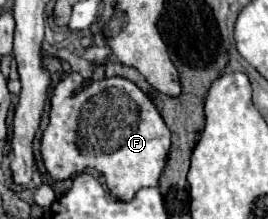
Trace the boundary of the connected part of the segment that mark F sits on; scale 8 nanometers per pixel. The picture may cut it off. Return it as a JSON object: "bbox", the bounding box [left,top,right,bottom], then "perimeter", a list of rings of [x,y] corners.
{"bbox":[41,72,171,201],"perimeter":[[[70,72],[51,92],[49,124],[41,141],[41,155],[49,175],[61,181],[77,173],[83,173],[85,167],[93,167],[105,175],[109,191],[121,201],[133,199],[133,195],[141,187],[155,187],[165,167],[169,145],[171,145],[171,131],[167,129],[157,107],[135,83],[123,77],[101,79],[101,81],[93,81],[85,89],[83,87],[85,87],[85,79],[76,72]]]}

